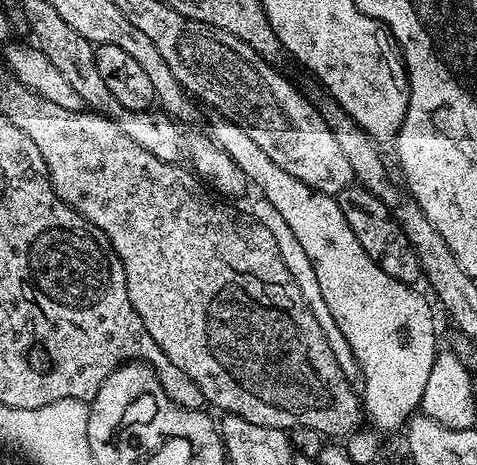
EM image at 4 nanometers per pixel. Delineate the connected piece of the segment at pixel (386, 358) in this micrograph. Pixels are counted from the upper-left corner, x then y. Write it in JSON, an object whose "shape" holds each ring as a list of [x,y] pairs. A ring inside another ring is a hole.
{"shape":[[[215,112],[210,115],[211,131],[209,137],[216,142],[224,152],[231,157],[245,172],[248,183],[252,187],[260,186],[263,189],[262,197],[285,219],[285,224],[293,228],[293,236],[305,248],[305,256],[313,264],[313,272],[317,272],[317,284],[321,288],[321,296],[325,296],[325,304],[329,312],[333,312],[333,320],[337,320],[337,328],[349,340],[349,348],[353,348],[353,356],[359,365],[359,371],[363,374],[361,383],[361,405],[366,421],[372,422],[379,430],[395,430],[404,425],[420,409],[425,384],[428,383],[429,372],[432,371],[433,362],[437,353],[435,347],[435,318],[431,315],[432,303],[422,298],[415,291],[414,285],[393,280],[389,272],[381,272],[361,244],[357,244],[357,236],[353,236],[353,228],[345,224],[345,216],[341,216],[341,208],[338,201],[330,194],[322,194],[309,184],[301,184],[297,176],[289,176],[285,168],[277,168],[257,143],[249,137],[249,132],[237,124],[233,124],[224,114]]]}

